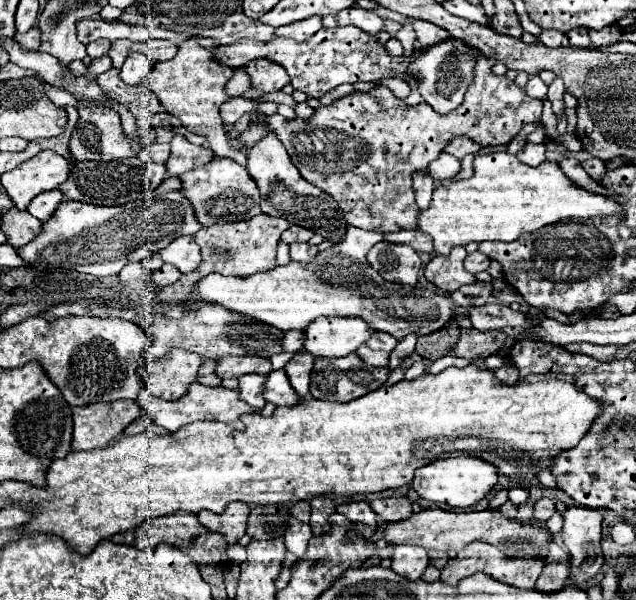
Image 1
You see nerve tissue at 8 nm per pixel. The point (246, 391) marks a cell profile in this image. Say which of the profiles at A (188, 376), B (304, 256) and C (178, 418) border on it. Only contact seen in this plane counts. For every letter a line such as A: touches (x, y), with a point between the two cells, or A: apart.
A: apart
B: apart
C: touches (244, 401)

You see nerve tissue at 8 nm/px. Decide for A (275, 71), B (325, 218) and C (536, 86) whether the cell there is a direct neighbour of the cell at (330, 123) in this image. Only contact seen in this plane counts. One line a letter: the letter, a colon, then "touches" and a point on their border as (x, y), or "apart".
A: apart
B: touches (305, 178)
C: touches (530, 95)

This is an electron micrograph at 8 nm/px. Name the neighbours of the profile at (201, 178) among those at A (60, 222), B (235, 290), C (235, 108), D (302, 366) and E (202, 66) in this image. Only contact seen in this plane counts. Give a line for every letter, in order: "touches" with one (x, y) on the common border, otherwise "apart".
A: touches (192, 206)
B: apart
C: apart
D: apart
E: touches (232, 158)

